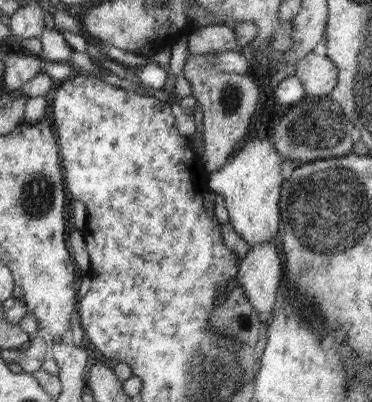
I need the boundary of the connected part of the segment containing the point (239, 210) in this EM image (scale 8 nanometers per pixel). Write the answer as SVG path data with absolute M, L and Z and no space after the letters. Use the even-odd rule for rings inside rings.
M254 138L244 146L238 156L232 156L222 168L209 172L207 186L210 191L222 194L226 202L229 215L229 228L238 233L248 244L254 247L264 241L274 241L278 232L280 220L280 190L282 190L282 164L283 156L280 156L276 147L270 144L270 140Z

